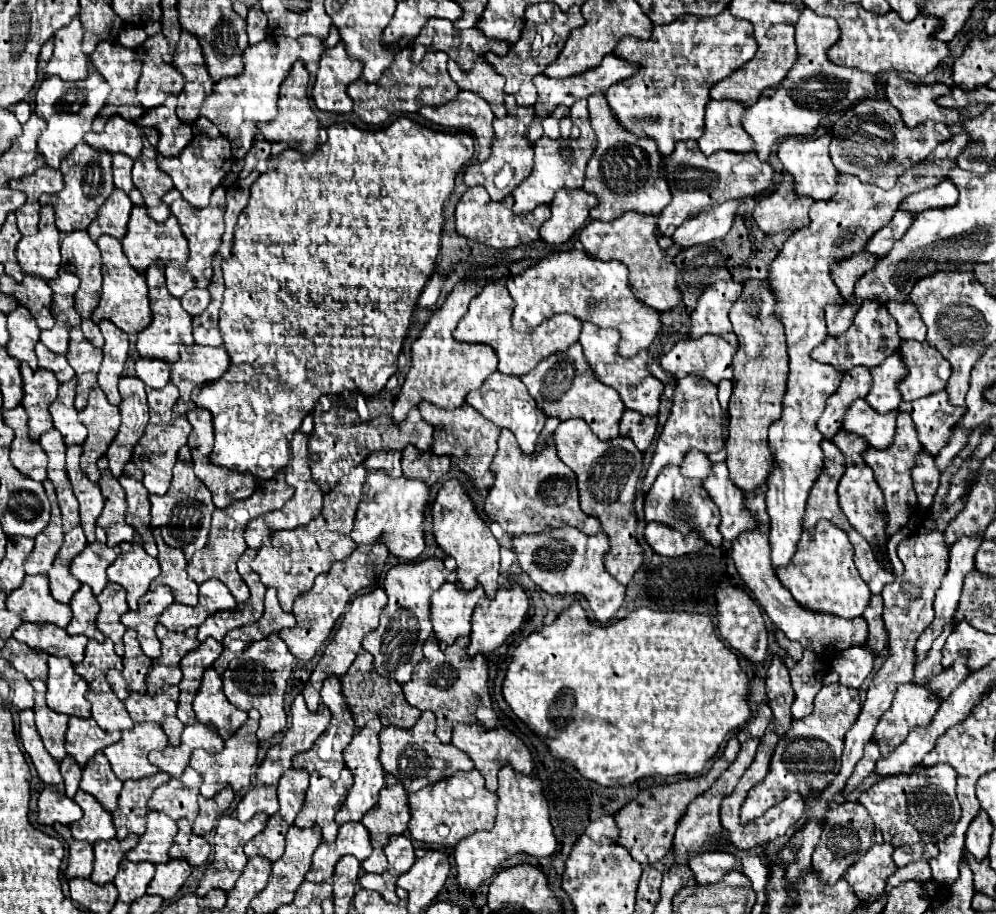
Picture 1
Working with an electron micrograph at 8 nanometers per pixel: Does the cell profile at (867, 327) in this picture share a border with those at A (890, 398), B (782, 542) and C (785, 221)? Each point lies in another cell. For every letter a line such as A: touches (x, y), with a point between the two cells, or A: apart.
A: touches (884, 359)
B: touches (823, 362)
C: apart

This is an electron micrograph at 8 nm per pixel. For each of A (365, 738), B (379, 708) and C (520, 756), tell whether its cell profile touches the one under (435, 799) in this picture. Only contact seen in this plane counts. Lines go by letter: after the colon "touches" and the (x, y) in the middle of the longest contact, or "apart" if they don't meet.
A: apart
B: apart
C: touches (484, 780)

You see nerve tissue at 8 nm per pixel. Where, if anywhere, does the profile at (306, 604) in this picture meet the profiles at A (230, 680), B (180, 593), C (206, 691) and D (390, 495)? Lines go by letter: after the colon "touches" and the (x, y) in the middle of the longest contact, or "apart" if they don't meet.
A: touches (286, 646)
B: apart
C: apart
D: touches (369, 542)

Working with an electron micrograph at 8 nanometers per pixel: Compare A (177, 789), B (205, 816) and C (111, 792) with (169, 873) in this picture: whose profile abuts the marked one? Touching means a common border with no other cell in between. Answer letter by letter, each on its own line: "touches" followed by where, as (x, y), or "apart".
A: apart
B: apart
C: apart

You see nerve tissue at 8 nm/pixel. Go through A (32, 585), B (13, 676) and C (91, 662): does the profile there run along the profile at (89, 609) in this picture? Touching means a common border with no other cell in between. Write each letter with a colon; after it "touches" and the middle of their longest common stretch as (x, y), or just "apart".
A: touches (71, 615)
B: apart
C: touches (98, 640)

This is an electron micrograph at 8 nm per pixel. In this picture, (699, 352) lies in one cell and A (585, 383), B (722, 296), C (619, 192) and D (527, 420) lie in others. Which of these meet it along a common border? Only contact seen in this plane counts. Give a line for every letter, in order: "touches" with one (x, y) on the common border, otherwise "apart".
A: apart
B: touches (716, 335)
C: apart
D: apart

